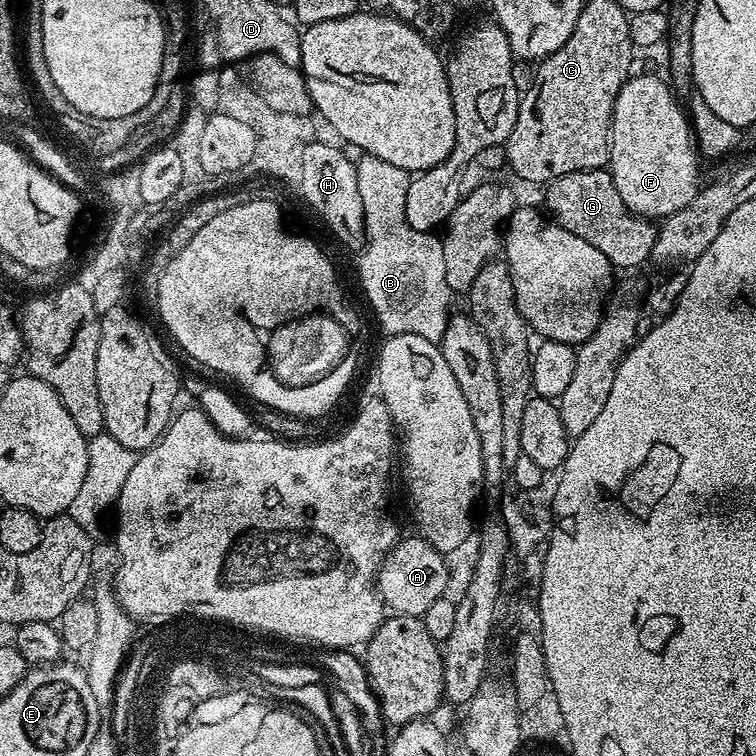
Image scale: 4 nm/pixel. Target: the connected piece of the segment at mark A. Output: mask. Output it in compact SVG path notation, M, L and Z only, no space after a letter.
M411 534L405 538L397 539L396 545L384 555L380 569L376 572L376 590L380 593L380 599L384 602L385 609L402 616L423 617L424 611L430 607L439 596L445 595L444 587L448 584L448 568L444 565L445 557L430 542L426 542L419 534Z

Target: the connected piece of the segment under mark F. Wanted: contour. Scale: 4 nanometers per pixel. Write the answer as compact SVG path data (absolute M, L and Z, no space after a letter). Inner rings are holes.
M629 75L622 90L618 90L616 95L612 111L612 139L608 146L608 164L614 186L618 186L618 194L622 194L622 202L628 209L637 216L663 218L688 207L688 203L700 191L702 181L700 168L696 165L698 151L689 117L681 102L679 104L672 97L673 89L667 83L664 85L656 76L636 75Z

